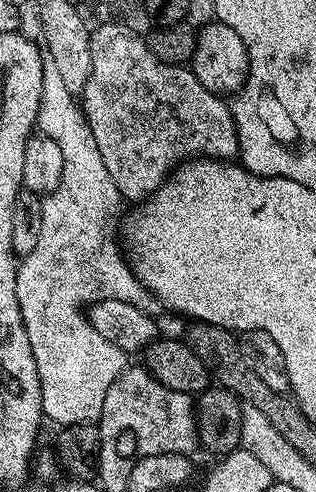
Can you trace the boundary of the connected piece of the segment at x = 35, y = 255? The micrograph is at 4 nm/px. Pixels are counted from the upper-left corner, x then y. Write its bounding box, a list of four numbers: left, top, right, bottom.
[16,147,152,427]

